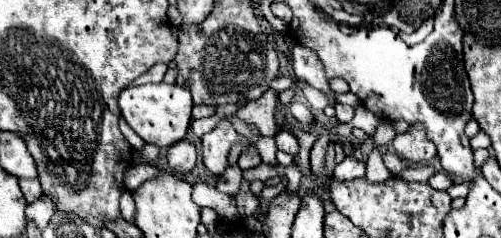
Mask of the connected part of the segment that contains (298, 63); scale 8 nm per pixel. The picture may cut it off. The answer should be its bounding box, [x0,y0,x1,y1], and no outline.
[293,44,329,93]

